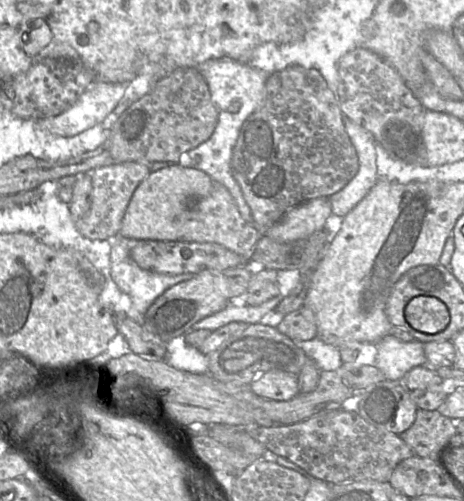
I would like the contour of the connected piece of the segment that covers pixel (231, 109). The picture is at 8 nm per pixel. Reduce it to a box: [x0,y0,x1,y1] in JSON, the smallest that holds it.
[175,58,271,226]

